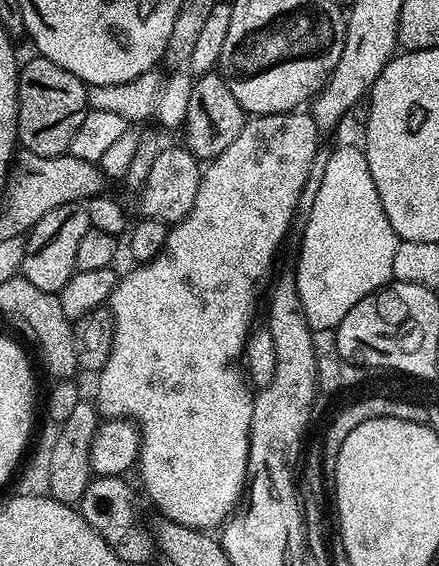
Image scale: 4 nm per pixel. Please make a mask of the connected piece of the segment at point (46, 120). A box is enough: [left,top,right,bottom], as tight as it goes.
[18,56,89,156]

